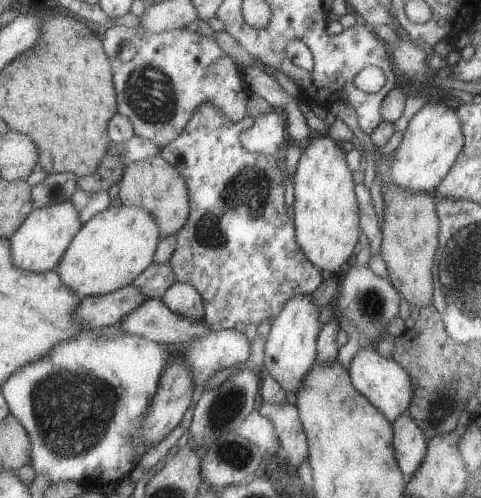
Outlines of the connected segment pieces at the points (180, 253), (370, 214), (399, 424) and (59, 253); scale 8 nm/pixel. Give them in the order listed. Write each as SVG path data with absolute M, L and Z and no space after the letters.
M201 102L192 113L190 120L182 129L182 132L172 142L161 148L161 155L185 178L189 190L190 212L186 219L186 224L176 233L177 245L173 255L169 260L175 272L175 279L181 283L191 284L202 297L205 315L203 318L210 325L212 331L221 331L224 329L234 329L238 322L245 325L259 325L271 316L273 319L280 314L282 307L297 294L313 294L320 286L322 281L319 268L312 264L309 258L306 258L304 251L299 247L295 237L294 223L288 218L286 213L285 185L283 184L285 176L282 170L276 164L276 158L264 153L249 153L240 142L240 133L249 129L255 123L255 118L246 115L240 122L233 123L217 106L211 105L211 102Z
M363 183L355 186L355 193L359 204L359 225L361 232L369 238L371 256L381 254L382 231L381 222L376 217L370 188Z
M408 412L395 418L392 426L394 431L393 445L398 466L406 477L410 478L418 466L422 464L428 440Z
M72 199L63 203L54 203L41 209L37 208L24 222L22 228L18 229L18 232L11 238L15 263L26 272L57 271L85 223L81 210Z

